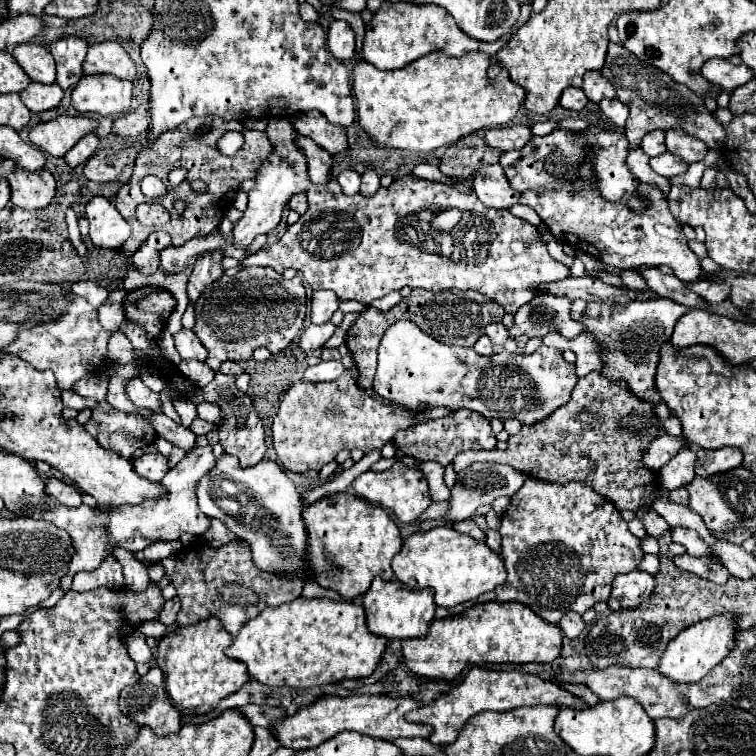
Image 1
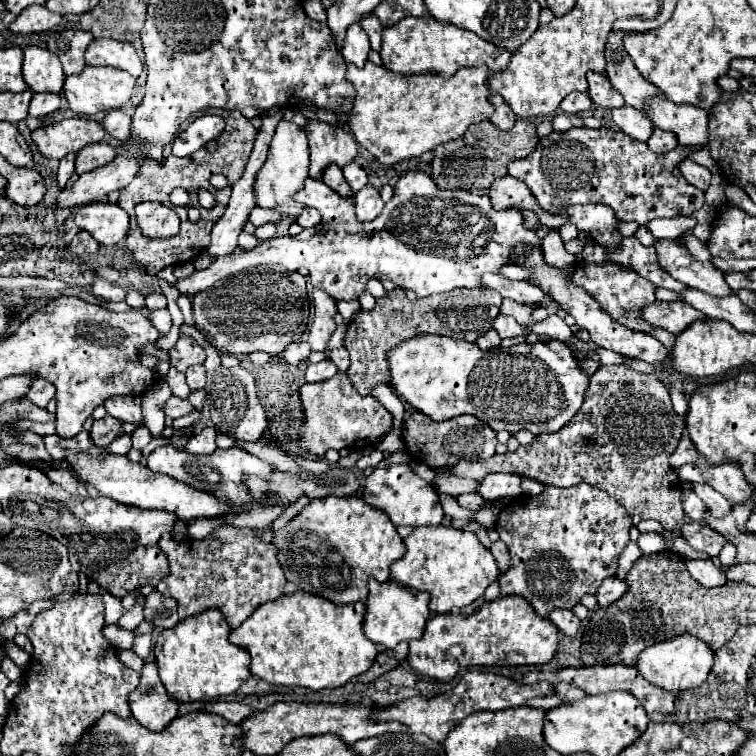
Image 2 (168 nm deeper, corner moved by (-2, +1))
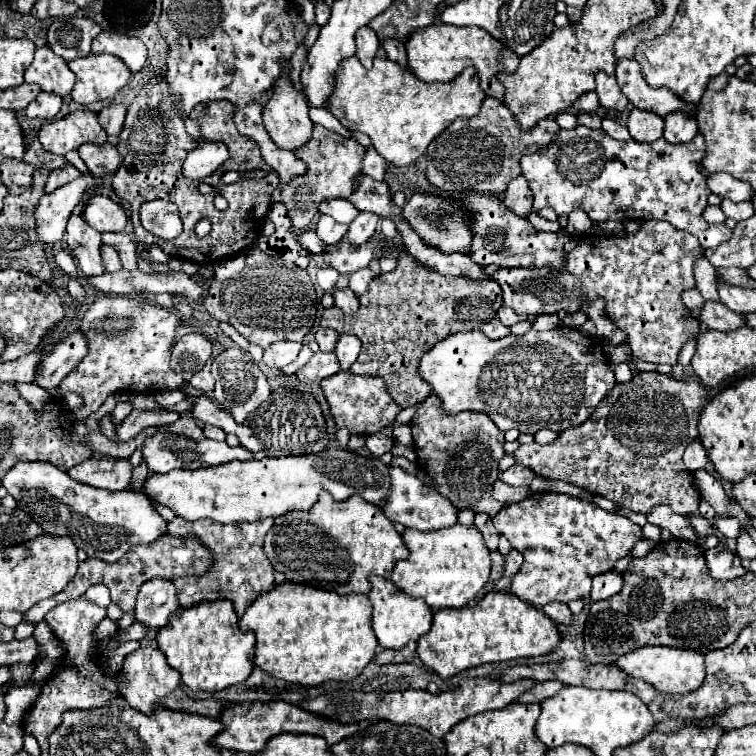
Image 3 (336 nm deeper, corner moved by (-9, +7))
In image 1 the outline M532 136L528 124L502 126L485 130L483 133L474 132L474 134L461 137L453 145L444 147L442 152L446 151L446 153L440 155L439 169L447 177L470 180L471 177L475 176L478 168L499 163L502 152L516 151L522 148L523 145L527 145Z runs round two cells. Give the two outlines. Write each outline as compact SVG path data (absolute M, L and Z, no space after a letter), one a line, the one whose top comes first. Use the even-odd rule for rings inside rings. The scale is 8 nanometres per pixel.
M515 124L485 130L482 136L484 142L490 148L500 150L501 152L508 152L516 151L522 148L523 145L527 145L527 142L531 140L533 135L528 124Z
M482 133L461 137L453 145L444 147L441 153L439 169L450 178L470 180L478 168L499 163L502 155L500 150L494 150L484 142Z

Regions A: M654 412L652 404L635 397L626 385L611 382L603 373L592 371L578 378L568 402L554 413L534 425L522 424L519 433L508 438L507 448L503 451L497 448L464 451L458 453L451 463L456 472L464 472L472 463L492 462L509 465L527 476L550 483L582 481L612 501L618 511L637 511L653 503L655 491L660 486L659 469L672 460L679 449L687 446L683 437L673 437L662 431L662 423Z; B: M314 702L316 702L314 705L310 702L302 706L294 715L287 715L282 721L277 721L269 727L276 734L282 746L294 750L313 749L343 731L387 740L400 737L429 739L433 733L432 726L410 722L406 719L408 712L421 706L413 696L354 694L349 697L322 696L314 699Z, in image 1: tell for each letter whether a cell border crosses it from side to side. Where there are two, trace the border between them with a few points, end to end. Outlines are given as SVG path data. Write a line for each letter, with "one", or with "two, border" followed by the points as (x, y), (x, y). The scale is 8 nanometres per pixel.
A: two, border (661, 430), (643, 451), (640, 459), (644, 466), (657, 473)
B: one

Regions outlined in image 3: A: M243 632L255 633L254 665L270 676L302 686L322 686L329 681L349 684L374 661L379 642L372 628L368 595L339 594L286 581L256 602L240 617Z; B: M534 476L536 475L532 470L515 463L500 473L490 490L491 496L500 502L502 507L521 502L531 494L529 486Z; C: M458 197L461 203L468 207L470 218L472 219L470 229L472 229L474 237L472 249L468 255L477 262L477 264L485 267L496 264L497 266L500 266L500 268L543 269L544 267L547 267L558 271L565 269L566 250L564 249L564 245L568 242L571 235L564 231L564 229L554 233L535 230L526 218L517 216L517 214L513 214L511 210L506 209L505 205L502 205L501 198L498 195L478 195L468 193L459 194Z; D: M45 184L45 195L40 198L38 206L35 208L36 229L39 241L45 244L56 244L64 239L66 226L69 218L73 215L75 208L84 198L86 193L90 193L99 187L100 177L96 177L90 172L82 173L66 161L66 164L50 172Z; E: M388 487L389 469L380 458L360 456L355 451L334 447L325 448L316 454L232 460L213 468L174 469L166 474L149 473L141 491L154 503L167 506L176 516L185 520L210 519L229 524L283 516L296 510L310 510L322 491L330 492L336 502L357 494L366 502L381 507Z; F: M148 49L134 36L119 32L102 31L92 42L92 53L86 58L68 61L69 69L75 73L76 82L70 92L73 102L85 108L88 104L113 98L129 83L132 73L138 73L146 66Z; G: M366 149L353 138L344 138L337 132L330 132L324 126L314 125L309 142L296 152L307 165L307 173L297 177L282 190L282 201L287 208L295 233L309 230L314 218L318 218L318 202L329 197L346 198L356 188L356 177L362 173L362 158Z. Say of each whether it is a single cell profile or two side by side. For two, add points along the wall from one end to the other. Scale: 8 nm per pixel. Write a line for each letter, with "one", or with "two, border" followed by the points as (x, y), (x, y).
A: one
B: two, border (498, 479), (513, 486), (528, 486)
C: one
D: two, border (80, 175), (63, 185), (46, 193)
E: one
F: two, border (91, 53), (116, 56), (132, 72)
G: one

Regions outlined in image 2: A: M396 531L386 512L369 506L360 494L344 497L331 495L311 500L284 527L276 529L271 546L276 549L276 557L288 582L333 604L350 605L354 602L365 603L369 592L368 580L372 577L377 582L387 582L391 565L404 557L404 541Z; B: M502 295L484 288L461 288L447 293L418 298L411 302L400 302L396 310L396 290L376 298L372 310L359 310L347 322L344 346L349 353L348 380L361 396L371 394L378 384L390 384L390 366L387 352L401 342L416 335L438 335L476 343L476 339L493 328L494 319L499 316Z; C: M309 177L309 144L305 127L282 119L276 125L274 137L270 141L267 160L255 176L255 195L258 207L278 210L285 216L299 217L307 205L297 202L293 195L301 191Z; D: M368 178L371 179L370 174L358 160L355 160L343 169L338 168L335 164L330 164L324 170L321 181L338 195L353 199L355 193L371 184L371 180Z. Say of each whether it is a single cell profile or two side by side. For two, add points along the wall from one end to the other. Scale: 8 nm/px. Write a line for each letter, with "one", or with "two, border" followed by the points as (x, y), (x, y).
A: one
B: one
C: one
D: two, border (342, 169), (343, 178), (355, 192)

